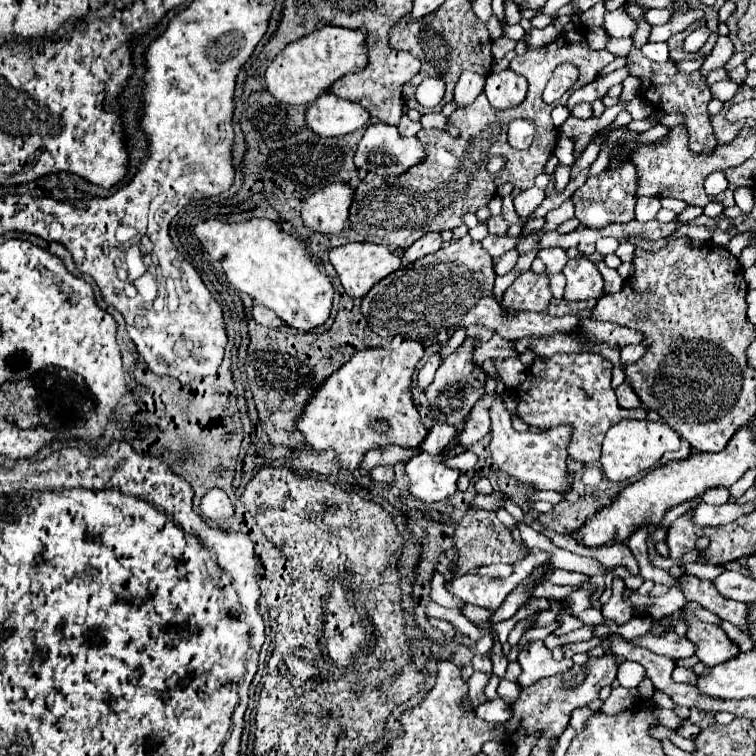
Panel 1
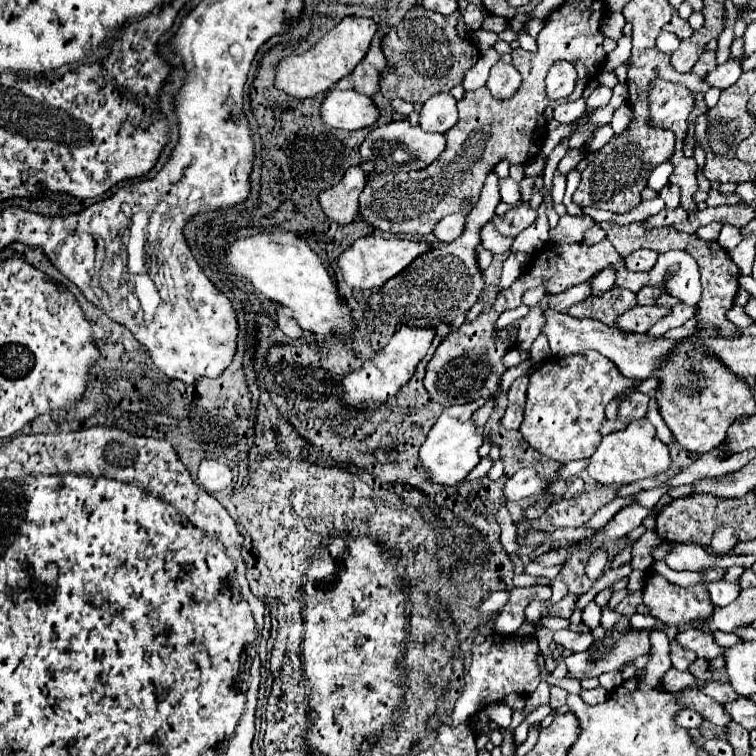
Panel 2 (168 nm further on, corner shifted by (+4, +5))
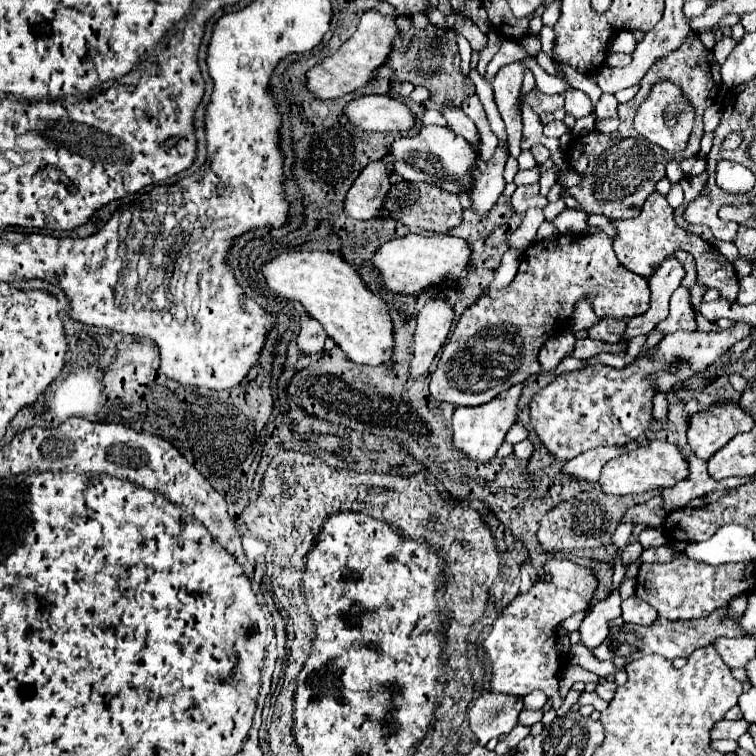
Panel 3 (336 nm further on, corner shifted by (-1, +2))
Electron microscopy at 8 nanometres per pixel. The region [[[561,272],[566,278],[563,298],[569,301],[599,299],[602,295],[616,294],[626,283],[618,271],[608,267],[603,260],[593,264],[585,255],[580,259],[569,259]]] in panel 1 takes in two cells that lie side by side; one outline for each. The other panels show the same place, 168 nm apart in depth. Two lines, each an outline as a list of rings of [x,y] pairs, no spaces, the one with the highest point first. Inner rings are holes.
[[[587,256],[580,259],[569,259],[568,263],[561,271],[566,278],[564,289],[564,300],[584,301],[588,299],[599,299],[603,295],[603,285],[601,273]]]
[[[602,260],[596,263],[596,268],[598,268],[598,272],[602,275],[602,279],[604,279],[605,283],[603,285],[603,295],[607,294],[616,294],[618,291],[622,290],[621,288],[626,283],[622,276],[618,274],[616,269],[612,269],[608,267],[608,265]]]

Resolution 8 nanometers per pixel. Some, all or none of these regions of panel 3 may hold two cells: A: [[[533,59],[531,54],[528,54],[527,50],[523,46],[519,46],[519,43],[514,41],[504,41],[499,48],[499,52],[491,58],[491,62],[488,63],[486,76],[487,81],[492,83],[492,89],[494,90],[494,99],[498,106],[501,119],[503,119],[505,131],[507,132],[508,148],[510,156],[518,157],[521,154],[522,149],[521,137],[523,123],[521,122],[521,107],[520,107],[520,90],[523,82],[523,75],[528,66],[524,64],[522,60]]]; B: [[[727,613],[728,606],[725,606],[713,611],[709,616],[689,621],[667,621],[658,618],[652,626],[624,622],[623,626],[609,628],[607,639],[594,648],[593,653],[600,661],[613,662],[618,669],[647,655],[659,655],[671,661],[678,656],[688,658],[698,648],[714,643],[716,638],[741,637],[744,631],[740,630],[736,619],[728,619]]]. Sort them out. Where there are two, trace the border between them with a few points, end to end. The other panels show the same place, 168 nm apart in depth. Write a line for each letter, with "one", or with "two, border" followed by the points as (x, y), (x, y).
A: two, border (521, 61), (514, 61), (504, 65), (492, 78), (492, 82)
B: one

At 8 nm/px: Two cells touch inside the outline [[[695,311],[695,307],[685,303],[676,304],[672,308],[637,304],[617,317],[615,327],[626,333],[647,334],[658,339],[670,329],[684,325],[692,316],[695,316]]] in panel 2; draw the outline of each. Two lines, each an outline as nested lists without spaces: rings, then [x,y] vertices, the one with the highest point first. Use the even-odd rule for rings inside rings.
[[[685,303],[676,304],[667,315],[656,321],[646,334],[658,339],[658,337],[664,336],[670,329],[684,325],[692,316],[695,316],[695,311],[695,307],[691,305],[686,305]]]
[[[635,305],[634,308],[617,317],[615,327],[626,333],[646,334],[656,321],[670,312],[670,306]]]

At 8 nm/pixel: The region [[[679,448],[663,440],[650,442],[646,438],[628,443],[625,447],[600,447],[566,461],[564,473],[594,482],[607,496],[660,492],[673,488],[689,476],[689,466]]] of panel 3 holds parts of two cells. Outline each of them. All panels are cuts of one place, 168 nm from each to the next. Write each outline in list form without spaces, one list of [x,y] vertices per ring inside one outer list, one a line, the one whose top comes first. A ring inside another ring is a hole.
[[[643,438],[641,440],[628,443],[625,447],[600,447],[588,450],[586,453],[575,456],[572,460],[566,461],[564,466],[564,473],[575,476],[582,480],[588,480],[598,483],[603,465],[613,459],[617,455],[637,449],[641,445],[648,445],[649,439]]]
[[[653,440],[648,445],[641,445],[637,449],[617,455],[603,465],[596,486],[607,496],[626,496],[671,489],[675,484],[685,481],[690,473],[684,453],[679,448],[676,444]]]

